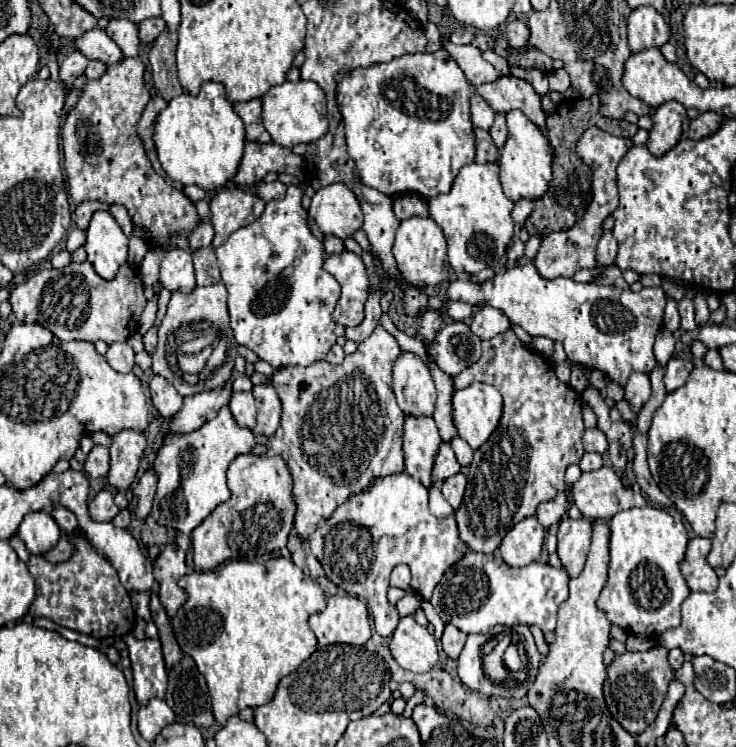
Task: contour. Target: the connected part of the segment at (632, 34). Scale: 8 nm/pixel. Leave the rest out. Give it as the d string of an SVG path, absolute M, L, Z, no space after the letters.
M653 7L633 9L627 19L627 39L631 53L663 47L669 41L669 25Z

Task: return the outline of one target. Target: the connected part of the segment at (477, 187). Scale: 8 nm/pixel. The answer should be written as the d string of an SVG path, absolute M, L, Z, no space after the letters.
M497 163L465 165L453 181L449 195L429 201L431 219L443 229L447 239L449 263L455 271L475 275L481 269L497 267L513 237L513 201L503 193Z

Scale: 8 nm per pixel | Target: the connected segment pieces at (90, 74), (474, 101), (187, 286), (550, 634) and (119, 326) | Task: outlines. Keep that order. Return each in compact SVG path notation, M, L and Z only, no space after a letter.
M91 61L85 69L85 75L87 75L87 79L99 79L105 69L107 69L107 65L103 61Z
M479 93L471 95L471 119L475 127L485 129L485 131L491 129L493 119L495 119L495 111L489 107L489 103Z
M171 249L165 253L159 273L159 283L169 291L191 293L195 289L193 259L181 249Z
M469 551L459 563L445 571L437 583L431 605L443 623L451 623L463 633L487 633L495 625L539 625L545 641L555 641L557 611L569 595L569 575L565 567L551 567L549 563L529 563L521 569L509 567L501 557Z
M89 261L69 263L63 269L43 269L11 291L13 313L19 321L39 323L61 341L125 341L139 323L147 305L139 273L131 265L121 265L113 281L101 279Z

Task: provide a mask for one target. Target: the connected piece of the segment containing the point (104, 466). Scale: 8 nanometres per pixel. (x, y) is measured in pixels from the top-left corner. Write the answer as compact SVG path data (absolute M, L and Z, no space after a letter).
M95 445L85 461L85 473L89 477L105 477L109 473L109 447Z

